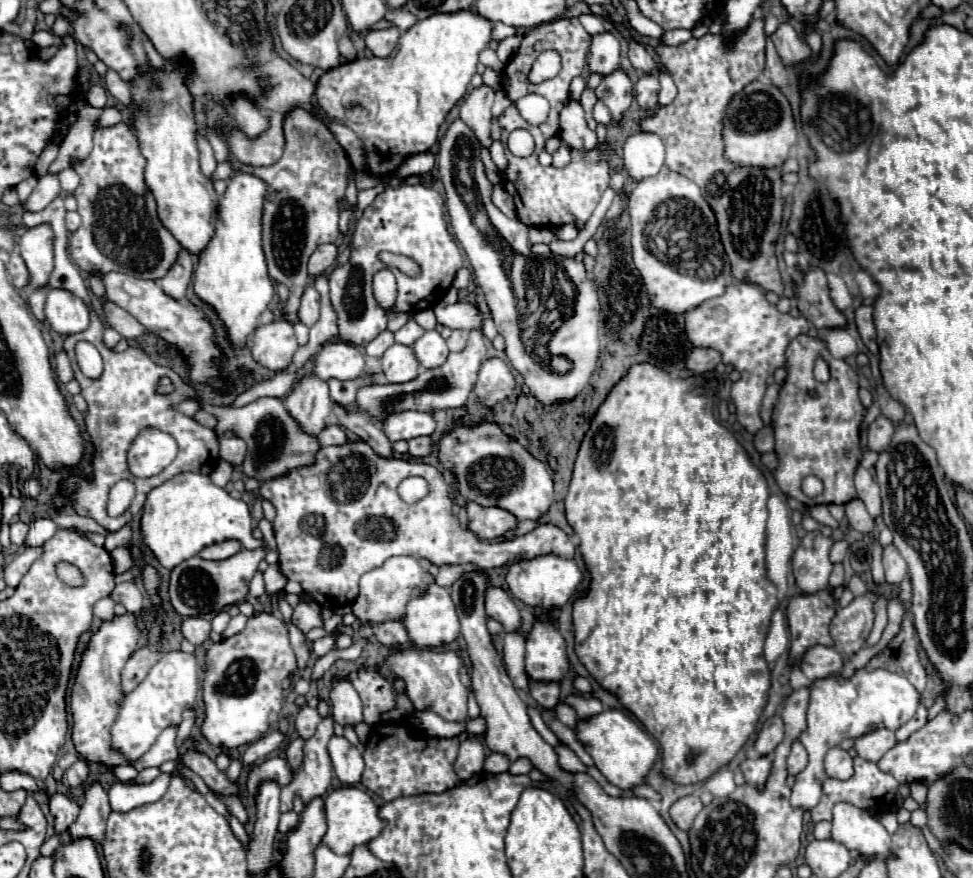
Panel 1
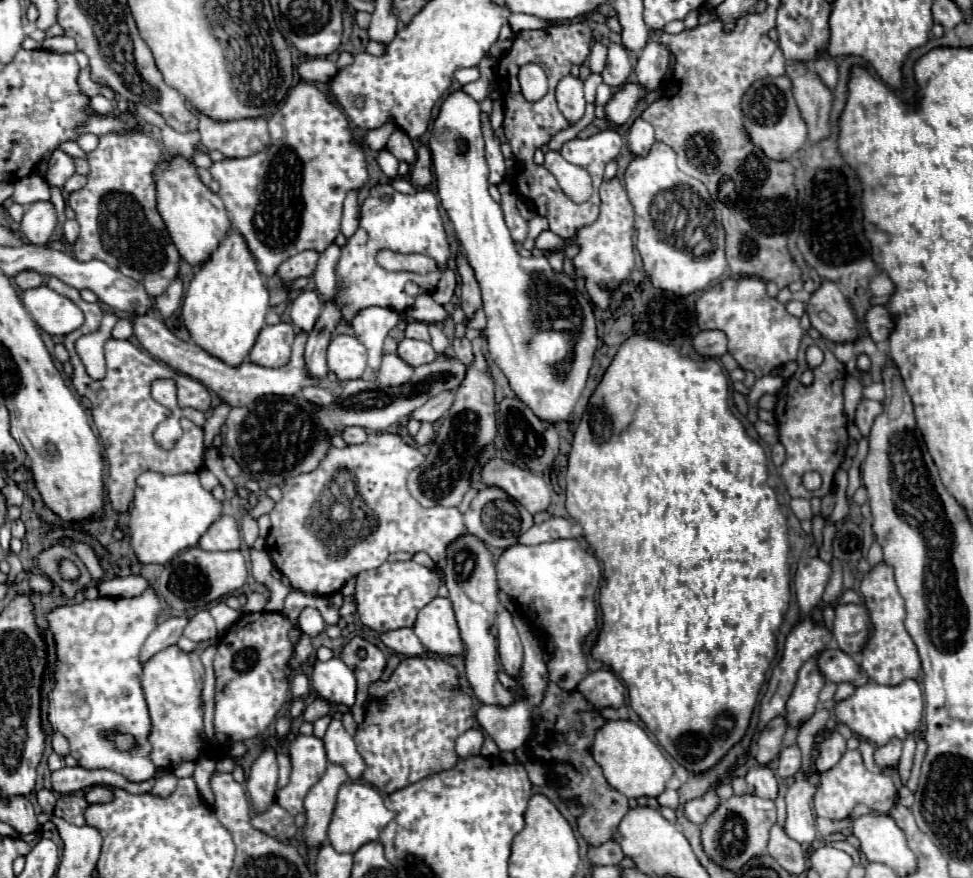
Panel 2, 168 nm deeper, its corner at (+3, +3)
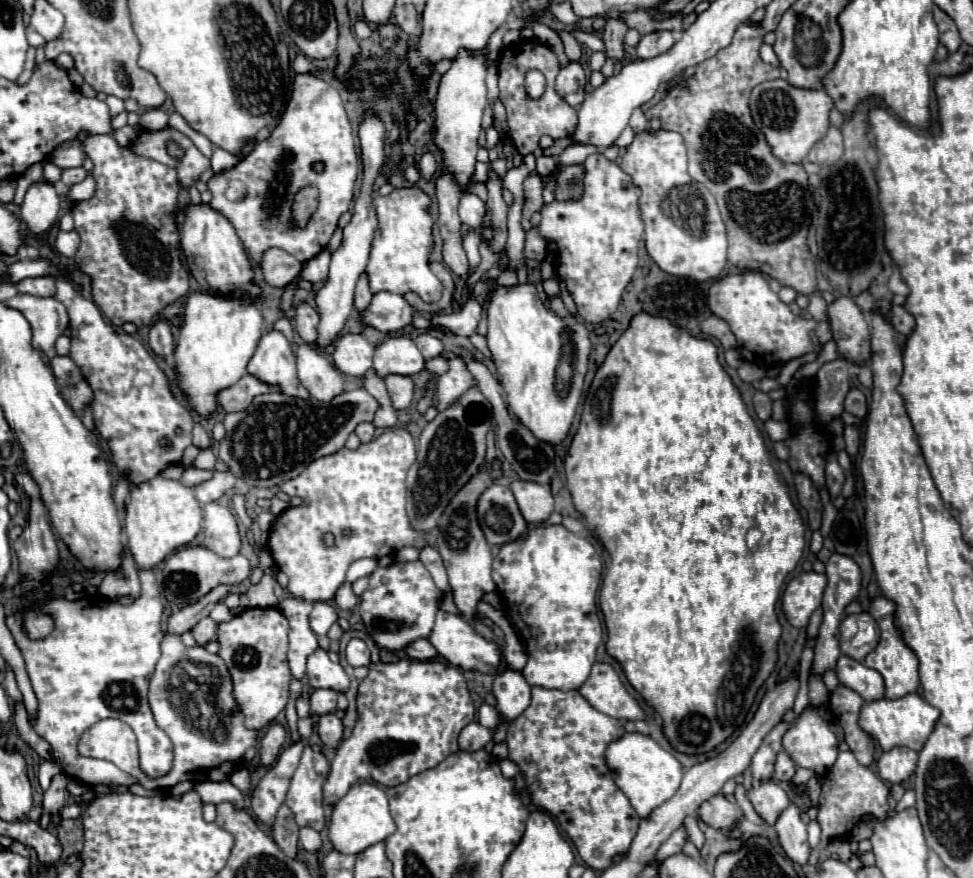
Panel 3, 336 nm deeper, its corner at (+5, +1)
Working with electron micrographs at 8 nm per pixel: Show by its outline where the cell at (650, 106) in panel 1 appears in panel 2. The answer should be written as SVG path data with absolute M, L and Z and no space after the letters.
M649 39L643 51L639 53L639 63L635 69L639 83L647 85L647 91L657 89L665 73L669 71L669 61L671 61L669 47L655 39Z

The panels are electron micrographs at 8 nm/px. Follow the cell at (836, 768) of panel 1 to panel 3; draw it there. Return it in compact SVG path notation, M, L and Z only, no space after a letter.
M803 711L795 725L783 735L783 749L791 759L817 775L827 773L839 755L837 735L819 711Z

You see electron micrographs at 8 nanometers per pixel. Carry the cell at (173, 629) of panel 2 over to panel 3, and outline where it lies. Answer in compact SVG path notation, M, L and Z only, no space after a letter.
M219 585L215 587L209 595L205 595L203 599L199 599L197 603L193 605L187 605L183 607L181 611L173 613L167 621L167 629L165 629L165 635L183 635L185 631L193 629L203 617L209 615L209 611L215 607L217 601L221 601L227 593L229 593L229 585Z

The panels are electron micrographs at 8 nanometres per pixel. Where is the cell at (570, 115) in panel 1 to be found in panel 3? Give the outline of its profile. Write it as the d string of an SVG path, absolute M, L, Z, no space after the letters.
M569 63L569 67L561 69L557 75L557 85L555 91L571 105L571 107L579 107L585 99L585 71L579 63Z

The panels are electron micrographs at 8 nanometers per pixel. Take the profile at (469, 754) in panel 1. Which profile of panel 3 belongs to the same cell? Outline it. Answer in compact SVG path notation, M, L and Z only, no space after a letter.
M469 723L461 735L459 735L459 749L461 751L479 751L485 747L485 743L489 743L493 739L493 733L485 727L481 727L479 723Z

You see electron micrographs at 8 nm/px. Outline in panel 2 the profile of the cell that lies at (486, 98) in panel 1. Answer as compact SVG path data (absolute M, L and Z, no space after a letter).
M483 113L483 137L485 137L485 157L489 165L489 183L499 185L505 179L505 159L499 149L499 139L495 137L489 117Z

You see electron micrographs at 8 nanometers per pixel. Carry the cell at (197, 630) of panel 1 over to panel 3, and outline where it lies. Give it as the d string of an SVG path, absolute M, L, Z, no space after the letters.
M205 617L205 619L201 619L201 623L197 623L191 629L191 633L193 633L193 637L195 637L195 641L199 645L207 645L209 641L215 641L217 639L217 623L213 619Z

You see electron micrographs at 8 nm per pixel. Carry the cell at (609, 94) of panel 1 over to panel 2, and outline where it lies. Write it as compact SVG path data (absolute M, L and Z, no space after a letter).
M611 43L609 45L609 57L607 57L607 65L603 69L603 81L609 87L619 87L627 81L631 73L631 63L629 63L629 55L627 49L623 45Z

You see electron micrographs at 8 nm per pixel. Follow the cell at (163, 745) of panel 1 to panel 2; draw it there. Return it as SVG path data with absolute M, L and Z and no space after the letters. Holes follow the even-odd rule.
M147 587L141 595L129 597L129 599L111 599L111 597L99 597L99 599L85 599L83 603L67 603L61 607L55 607L47 613L49 631L55 641L55 687L47 695L49 699L49 713L47 719L59 733L65 735L69 741L69 753L77 759L77 765L83 769L111 769L115 773L121 773L127 781L147 781L155 775L155 767L151 765L151 759L147 757L149 745L149 733L151 733L151 717L147 709L147 701L141 687L141 673L143 673L143 661L139 659L141 647L149 633L157 625L157 617L161 613L161 601L153 587ZM107 729L123 729L125 733L135 733L139 737L139 753L119 753L117 749L111 749L109 741L103 741L101 731Z

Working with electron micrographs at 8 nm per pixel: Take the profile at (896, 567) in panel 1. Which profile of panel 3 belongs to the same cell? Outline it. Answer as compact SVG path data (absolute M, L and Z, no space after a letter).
M885 597L871 599L869 615L877 621L877 625L881 629L881 639L879 639L877 647L863 659L863 665L867 665L867 667L881 673L881 677L885 681L885 697L887 699L899 699L903 695L915 693L917 687L919 687L919 673L917 673L919 661L917 661L915 653L903 641L903 633L895 623L895 609L897 607L895 607L895 603L891 599L885 599Z

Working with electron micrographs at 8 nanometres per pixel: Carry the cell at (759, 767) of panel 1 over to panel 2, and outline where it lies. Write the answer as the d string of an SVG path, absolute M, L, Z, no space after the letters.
M753 767L745 775L747 779L747 795L757 795L763 799L775 801L779 795L779 781L773 775L771 767Z

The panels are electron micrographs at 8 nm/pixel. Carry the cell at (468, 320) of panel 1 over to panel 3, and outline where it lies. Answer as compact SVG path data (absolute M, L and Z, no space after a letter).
M395 293L373 295L373 301L367 307L367 311L361 313L363 323L367 323L383 333L399 331L399 329L411 325L413 317L415 317L415 311L409 305L409 301L403 295L395 295Z

